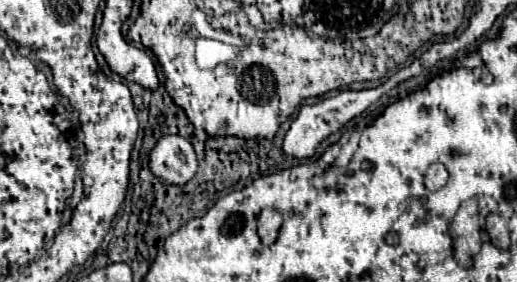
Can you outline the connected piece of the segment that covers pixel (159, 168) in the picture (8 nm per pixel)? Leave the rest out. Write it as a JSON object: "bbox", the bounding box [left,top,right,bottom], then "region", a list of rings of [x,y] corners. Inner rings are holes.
{"bbox":[149,134,197,186],"region":[[[178,134],[165,135],[155,144],[149,158],[151,172],[169,184],[183,186],[197,172],[197,158],[191,142]]]}

